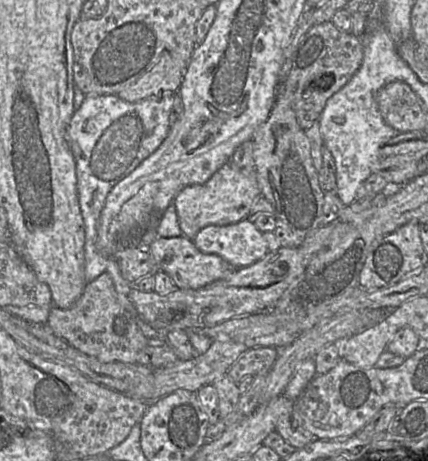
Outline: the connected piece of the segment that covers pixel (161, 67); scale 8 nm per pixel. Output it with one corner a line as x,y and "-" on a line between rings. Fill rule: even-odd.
164,51
160,61
151,70
117,95
127,102
137,102
166,90
177,92
186,67
187,62
174,59
168,51

